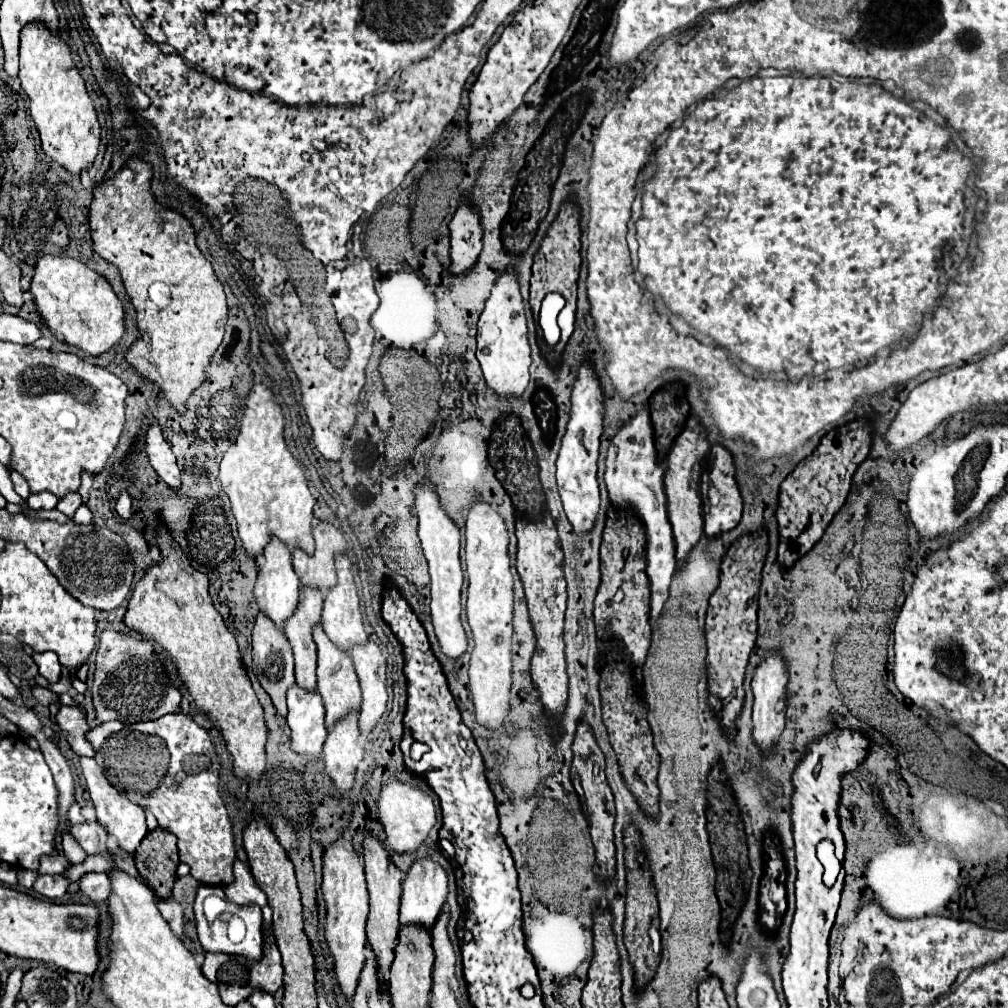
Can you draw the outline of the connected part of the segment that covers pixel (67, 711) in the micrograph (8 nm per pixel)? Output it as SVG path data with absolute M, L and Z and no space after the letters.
M61 706L57 716L55 716L57 726L61 728L61 732L67 736L67 742L71 746L71 750L79 756L93 756L91 752L91 744L87 744L83 732L87 732L89 724L85 720L85 716L81 714L79 708L75 706Z

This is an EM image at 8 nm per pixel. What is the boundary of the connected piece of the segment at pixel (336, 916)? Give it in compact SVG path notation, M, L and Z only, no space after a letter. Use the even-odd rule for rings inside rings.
M341 838L325 850L321 890L327 904L325 938L327 938L329 954L333 958L333 972L343 996L347 998L347 1002L351 1002L355 996L361 970L367 960L365 920L367 920L369 906L367 906L367 884L365 884L365 874L363 874L363 862L357 858L353 846L347 846L347 844L349 842Z

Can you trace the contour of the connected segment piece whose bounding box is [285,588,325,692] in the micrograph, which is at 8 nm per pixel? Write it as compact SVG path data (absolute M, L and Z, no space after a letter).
M301 588L299 608L285 624L285 636L295 656L297 686L305 692L317 690L317 646L313 640L313 628L321 622L323 598L323 592L315 588Z

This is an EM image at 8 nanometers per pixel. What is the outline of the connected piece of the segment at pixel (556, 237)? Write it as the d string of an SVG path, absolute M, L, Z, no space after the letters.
M567 202L557 220L551 224L551 228L547 230L547 236L543 238L543 244L535 256L533 262L533 276L531 276L531 296L529 296L529 304L531 304L531 312L533 318L537 322L539 318L539 308L543 298L549 292L557 292L561 294L567 304L563 308L563 322L561 322L561 342L557 346L555 352L561 352L565 342L569 340L571 332L573 332L573 322L575 322L575 302L577 302L577 278L579 278L579 266L581 266L581 256L579 256L579 208L573 202Z

